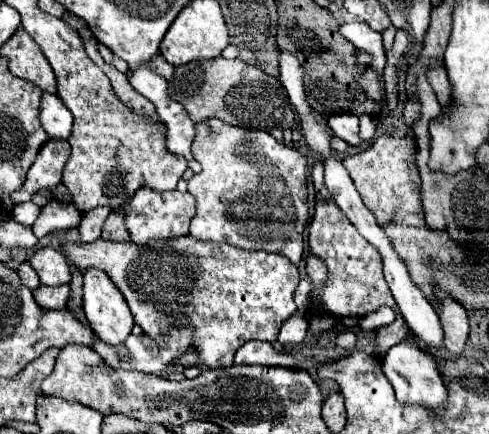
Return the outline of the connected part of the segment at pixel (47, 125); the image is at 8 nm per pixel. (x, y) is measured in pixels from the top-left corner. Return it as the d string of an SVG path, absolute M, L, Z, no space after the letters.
M42 94L40 100L40 124L50 140L68 140L72 134L72 114L56 94Z

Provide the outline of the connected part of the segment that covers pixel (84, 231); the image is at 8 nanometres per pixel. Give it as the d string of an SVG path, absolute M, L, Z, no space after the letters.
M98 206L98 208L84 212L82 222L78 226L80 242L96 242L100 238L100 232L102 232L102 226L104 226L104 220L108 218L108 214L110 214L110 210L106 206Z

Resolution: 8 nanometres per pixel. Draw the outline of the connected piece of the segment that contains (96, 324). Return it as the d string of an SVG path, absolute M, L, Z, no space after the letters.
M88 268L88 270L84 270L82 308L84 308L86 320L90 322L92 332L94 332L100 340L104 340L106 344L116 346L116 344L124 342L124 340L130 336L132 326L134 326L130 308L128 308L124 296L120 294L120 290L116 288L116 284L110 280L110 276L104 274L104 272L98 270L98 268Z

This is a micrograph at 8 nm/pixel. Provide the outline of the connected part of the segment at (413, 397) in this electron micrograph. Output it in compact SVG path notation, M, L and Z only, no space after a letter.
M412 338L392 346L386 352L384 360L382 360L382 368L384 368L386 378L394 386L398 402L402 402L402 404L420 404L420 406L424 406L428 410L444 408L448 392L446 392L446 386L444 386L442 378L440 378L436 362L434 362L434 358L430 354L422 352Z

